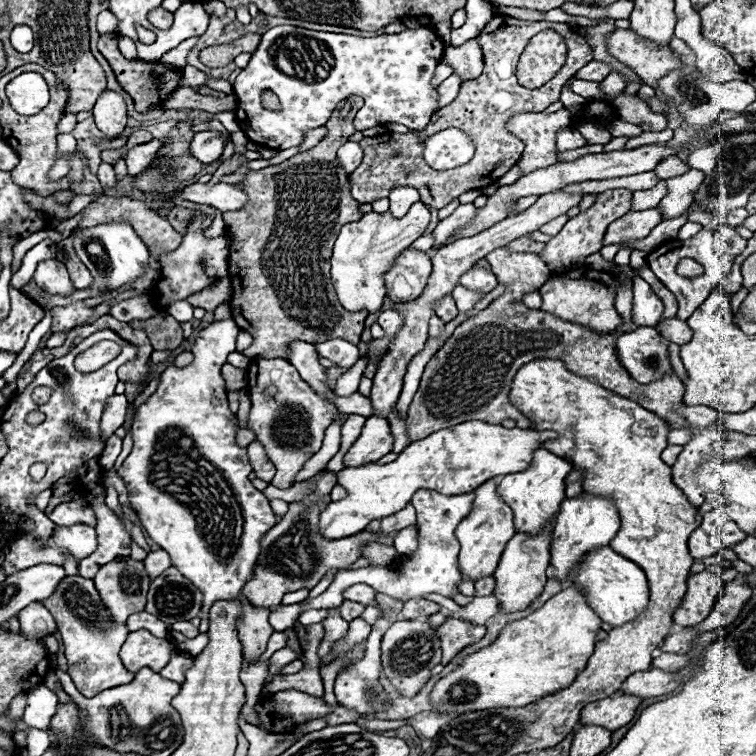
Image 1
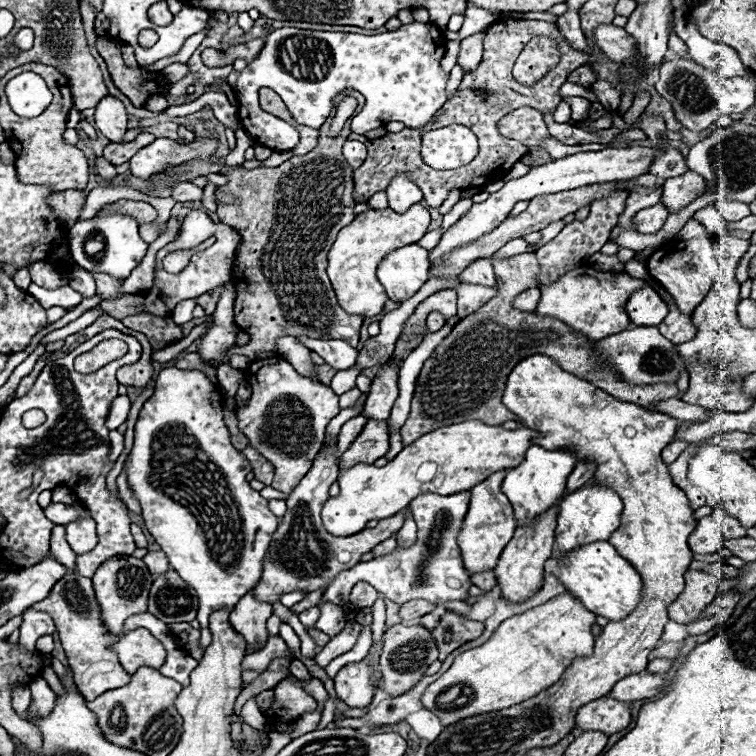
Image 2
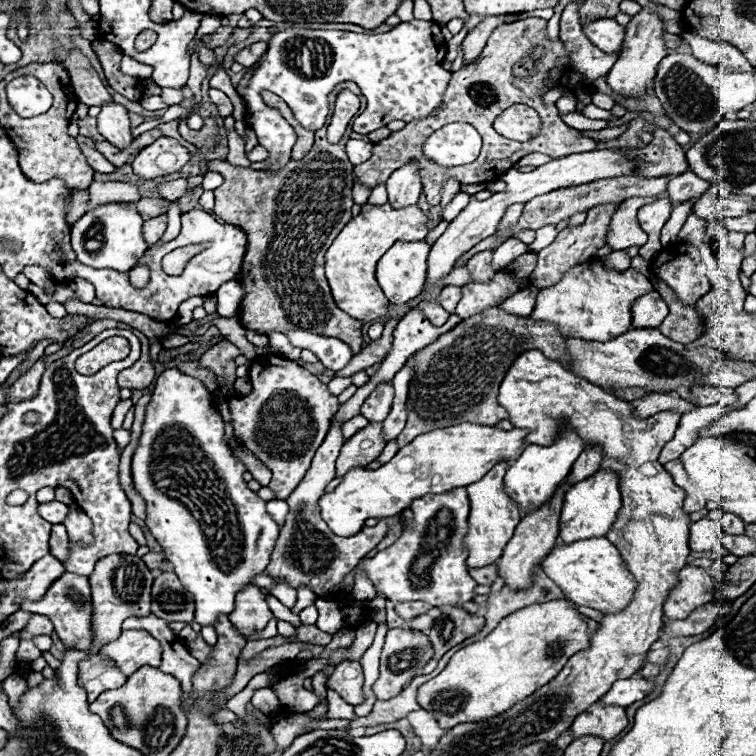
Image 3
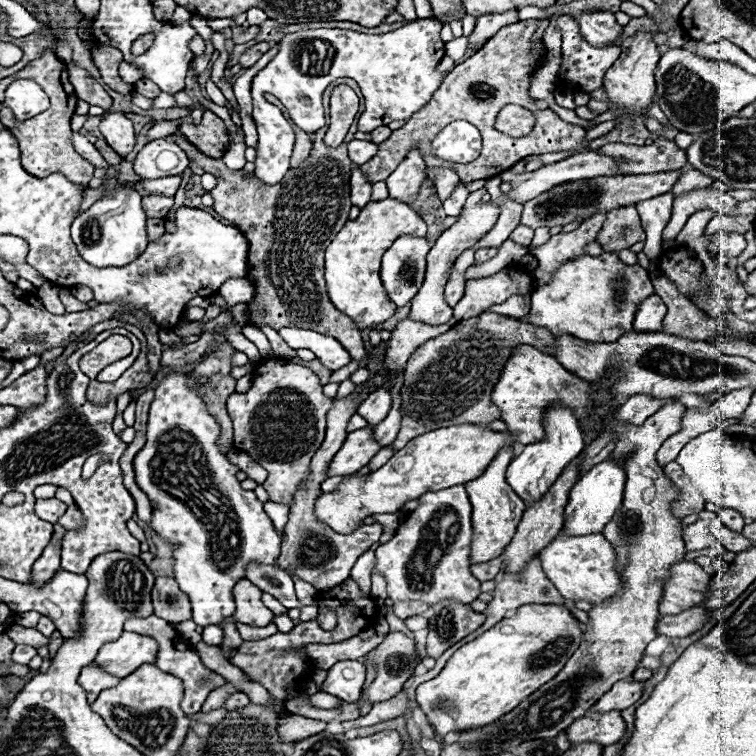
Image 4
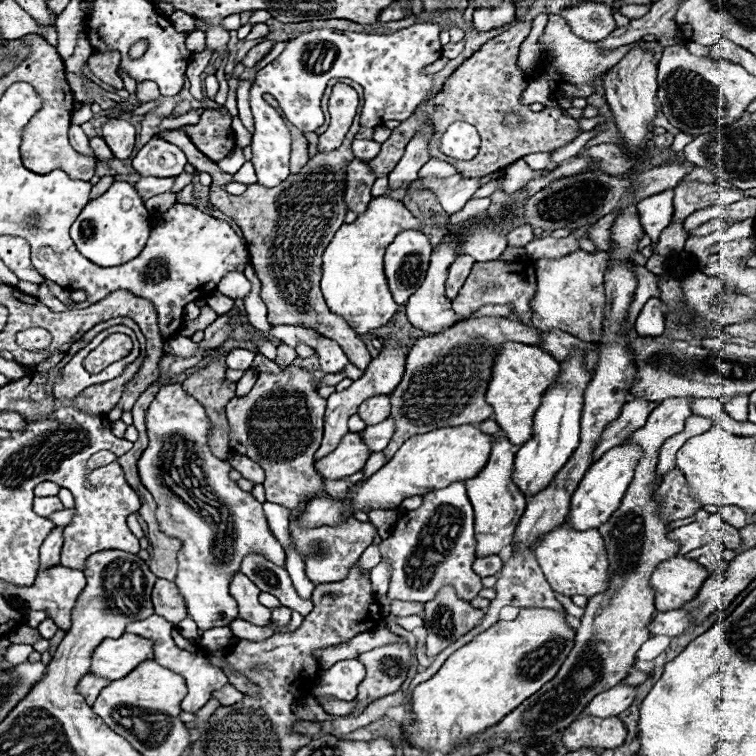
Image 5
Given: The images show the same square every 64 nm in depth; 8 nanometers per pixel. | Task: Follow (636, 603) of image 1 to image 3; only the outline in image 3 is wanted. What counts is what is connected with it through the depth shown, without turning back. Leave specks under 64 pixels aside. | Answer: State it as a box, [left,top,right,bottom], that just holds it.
[542,538,636,614]

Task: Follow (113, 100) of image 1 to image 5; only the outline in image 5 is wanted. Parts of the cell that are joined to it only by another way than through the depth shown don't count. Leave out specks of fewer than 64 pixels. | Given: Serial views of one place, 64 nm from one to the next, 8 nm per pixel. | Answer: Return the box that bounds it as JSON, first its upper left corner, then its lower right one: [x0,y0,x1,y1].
[102,118,134,160]

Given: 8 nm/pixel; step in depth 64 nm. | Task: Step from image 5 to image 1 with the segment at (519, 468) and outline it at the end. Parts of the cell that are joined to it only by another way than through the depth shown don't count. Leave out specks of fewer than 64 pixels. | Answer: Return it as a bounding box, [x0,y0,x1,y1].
[498,448,572,534]

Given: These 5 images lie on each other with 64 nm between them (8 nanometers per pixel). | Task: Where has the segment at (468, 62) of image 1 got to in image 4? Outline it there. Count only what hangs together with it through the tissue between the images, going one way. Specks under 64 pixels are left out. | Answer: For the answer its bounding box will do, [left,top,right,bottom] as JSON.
[468,10,518,48]

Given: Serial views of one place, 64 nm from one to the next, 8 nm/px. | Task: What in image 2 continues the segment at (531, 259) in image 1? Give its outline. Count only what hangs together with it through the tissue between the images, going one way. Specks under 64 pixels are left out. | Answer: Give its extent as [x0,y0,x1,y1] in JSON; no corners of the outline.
[400,252,680,444]

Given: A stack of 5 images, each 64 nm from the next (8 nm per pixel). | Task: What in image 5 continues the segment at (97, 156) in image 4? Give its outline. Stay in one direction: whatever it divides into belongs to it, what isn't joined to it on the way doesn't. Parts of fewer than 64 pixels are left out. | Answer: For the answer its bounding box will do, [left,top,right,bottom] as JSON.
[70,126,96,158]

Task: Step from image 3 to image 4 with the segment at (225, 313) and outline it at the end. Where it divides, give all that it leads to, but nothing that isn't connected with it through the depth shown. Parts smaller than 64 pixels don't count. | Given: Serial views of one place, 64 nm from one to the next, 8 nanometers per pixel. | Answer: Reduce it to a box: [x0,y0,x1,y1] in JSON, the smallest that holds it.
[218,278,254,312]

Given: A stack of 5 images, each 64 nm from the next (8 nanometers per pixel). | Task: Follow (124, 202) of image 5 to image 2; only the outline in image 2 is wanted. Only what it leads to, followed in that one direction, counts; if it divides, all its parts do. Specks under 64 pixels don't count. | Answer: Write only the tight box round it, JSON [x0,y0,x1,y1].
[68,214,148,280]

